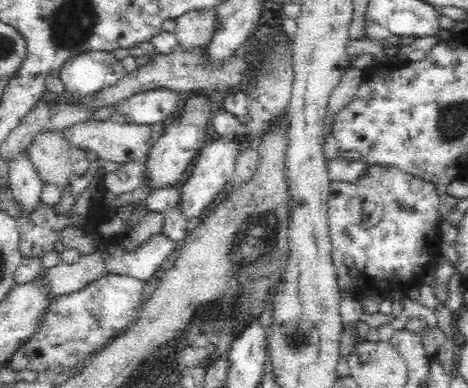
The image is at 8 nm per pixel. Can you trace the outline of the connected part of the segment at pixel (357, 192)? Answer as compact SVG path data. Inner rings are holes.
M368 165L366 172L358 178L357 181L344 182L344 181L331 181L329 184L330 194L329 203L327 208L328 215L328 225L329 234L332 238L331 243L331 256L333 259L334 267L336 268L336 273L338 276L338 285L342 293L365 293L367 291L373 291L377 293L384 294L390 288L404 290L408 286L421 281L425 272L428 268L436 262L436 259L440 256L440 232L438 230L439 223L441 222L441 217L439 216L439 195L436 193L437 188L435 184L428 181L418 179L416 177L410 177L410 175L400 171L398 167L383 167L380 165ZM376 206L382 206L382 216L380 220L376 222L376 216L371 216L371 212L376 208Z

